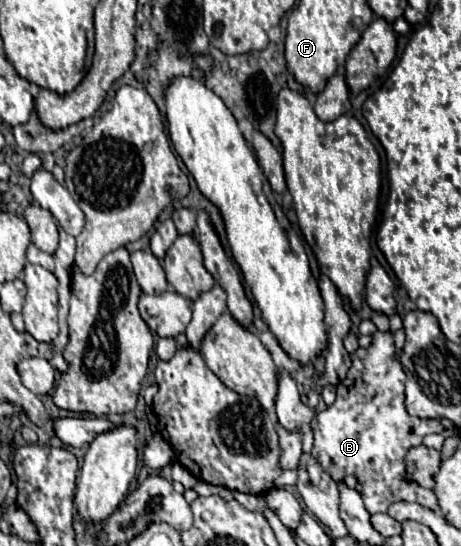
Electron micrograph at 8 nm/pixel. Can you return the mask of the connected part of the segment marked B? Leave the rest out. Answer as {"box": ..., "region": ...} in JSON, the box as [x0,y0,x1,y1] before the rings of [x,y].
{"box":[310,330,444,514],"region":[[[376,330],[370,348],[358,348],[352,354],[350,378],[346,378],[344,384],[348,394],[336,398],[332,406],[326,406],[310,422],[314,430],[312,456],[336,482],[342,482],[346,474],[354,474],[362,484],[362,500],[370,514],[386,512],[388,506],[398,500],[418,502],[434,512],[440,510],[432,490],[406,482],[404,456],[422,442],[422,436],[444,432],[444,426],[440,420],[422,420],[406,412],[404,382],[402,364],[396,360],[394,334],[390,330]]]}

